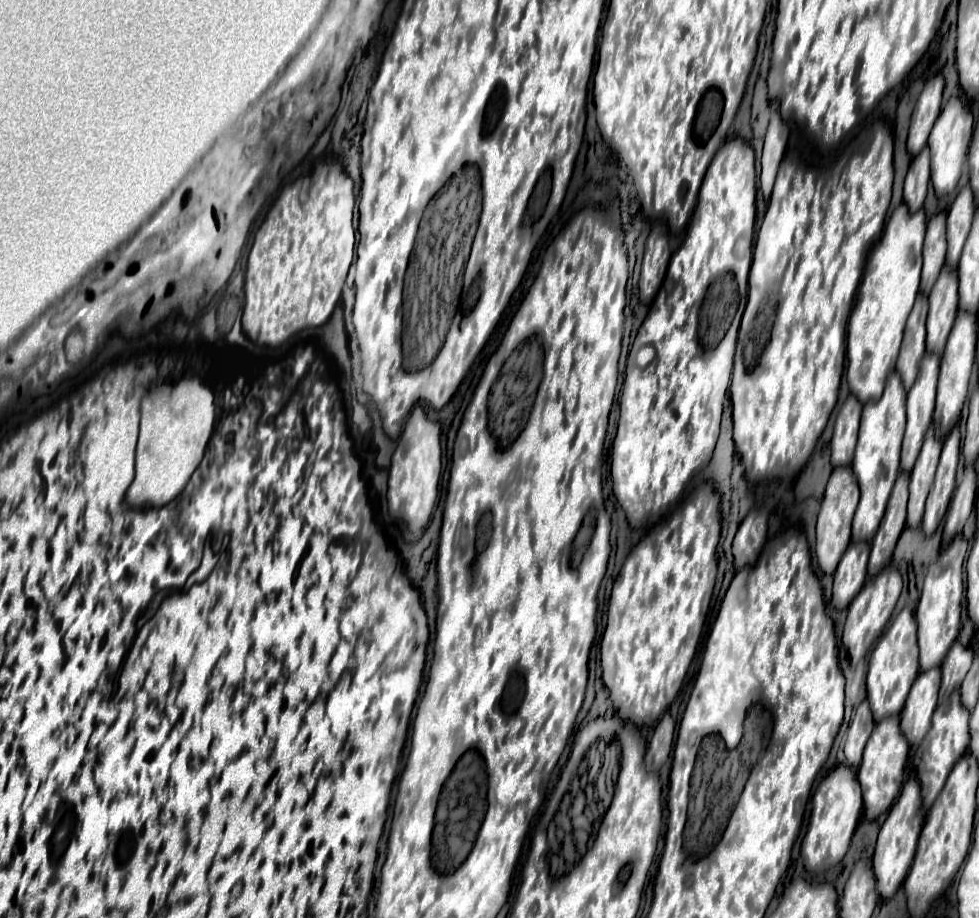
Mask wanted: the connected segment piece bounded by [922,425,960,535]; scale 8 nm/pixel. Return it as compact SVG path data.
M954 425L952 431L944 439L938 471L936 471L934 483L932 483L928 499L926 499L926 511L924 511L924 519L922 519L922 529L926 535L932 535L936 531L940 519L946 513L950 497L954 493L958 449L960 449L960 433L958 433L958 425Z

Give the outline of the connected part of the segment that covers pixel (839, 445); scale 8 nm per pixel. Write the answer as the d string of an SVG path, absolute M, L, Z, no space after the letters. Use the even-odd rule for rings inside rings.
M850 395L834 423L834 435L830 441L832 449L832 467L840 465L850 465L854 447L856 447L856 435L858 435L858 423L860 423L860 413L862 413L862 403Z

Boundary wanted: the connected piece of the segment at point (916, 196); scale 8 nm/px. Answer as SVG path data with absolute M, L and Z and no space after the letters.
M924 147L910 163L910 169L904 179L904 203L914 213L924 205L926 189L930 179L930 149Z

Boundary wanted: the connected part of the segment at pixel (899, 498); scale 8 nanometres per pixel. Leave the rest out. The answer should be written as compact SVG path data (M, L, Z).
M900 471L892 489L892 495L888 499L886 513L882 517L882 523L872 539L872 551L868 559L868 575L874 577L890 559L894 545L898 541L900 531L906 523L906 501L908 501L908 481L910 477Z

